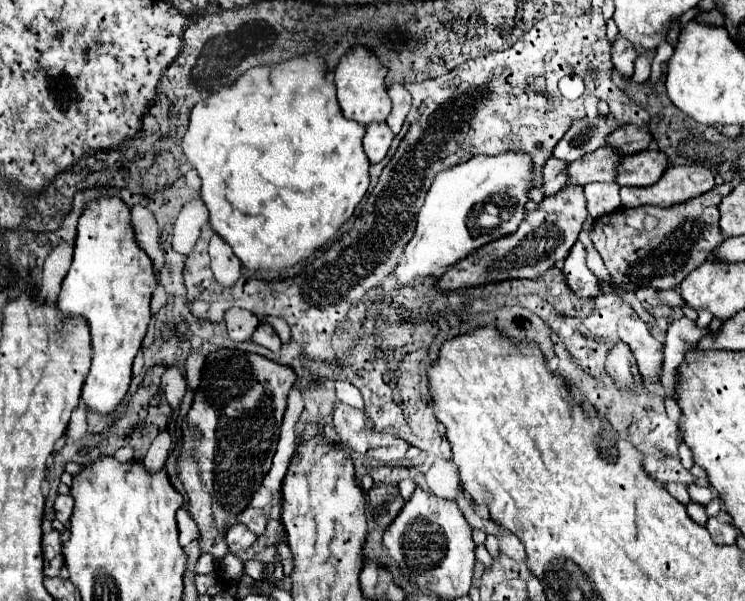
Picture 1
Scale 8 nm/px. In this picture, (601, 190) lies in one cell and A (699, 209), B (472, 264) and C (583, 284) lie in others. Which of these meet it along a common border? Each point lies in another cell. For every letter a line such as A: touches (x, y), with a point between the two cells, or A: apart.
A: touches (609, 212)
B: touches (586, 200)
C: apart

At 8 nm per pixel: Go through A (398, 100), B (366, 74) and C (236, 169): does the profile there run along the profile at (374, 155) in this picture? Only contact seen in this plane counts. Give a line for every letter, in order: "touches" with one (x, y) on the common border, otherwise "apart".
A: touches (390, 127)
B: touches (375, 121)
C: touches (364, 149)

